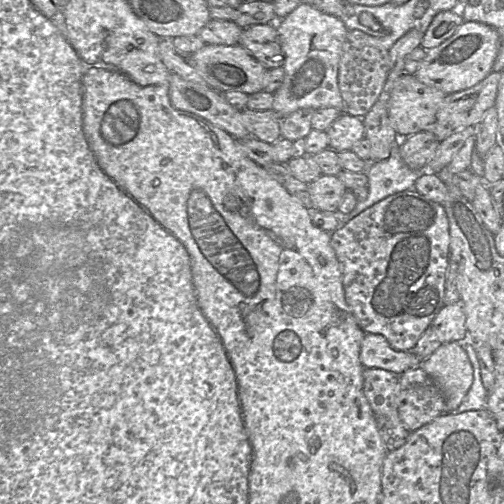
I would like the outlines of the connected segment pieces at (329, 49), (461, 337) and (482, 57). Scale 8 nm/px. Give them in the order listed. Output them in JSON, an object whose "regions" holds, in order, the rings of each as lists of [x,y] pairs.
{"regions":[[[[307,3],[300,5],[285,18],[278,20],[276,29],[280,45],[284,54],[284,79],[281,86],[273,93],[274,110],[281,117],[300,108],[327,108],[333,107],[344,112],[344,102],[338,87],[338,70],[343,45],[348,29],[337,17],[324,13]]],[[[462,302],[444,305],[431,325],[443,343],[467,341],[466,315]]],[[[465,21],[442,44],[425,50],[426,55],[414,76],[425,85],[445,94],[471,88],[492,72],[499,46],[500,38],[494,28],[484,23]]]]}

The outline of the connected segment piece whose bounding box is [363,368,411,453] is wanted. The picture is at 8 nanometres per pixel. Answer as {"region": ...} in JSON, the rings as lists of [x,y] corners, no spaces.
{"region":[[[380,368],[363,370],[363,392],[387,453],[403,446],[411,433],[398,413],[399,376]]]}

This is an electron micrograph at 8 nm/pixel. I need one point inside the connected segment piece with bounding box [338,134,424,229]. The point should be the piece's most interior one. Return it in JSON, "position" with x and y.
{"position":[386,177]}

